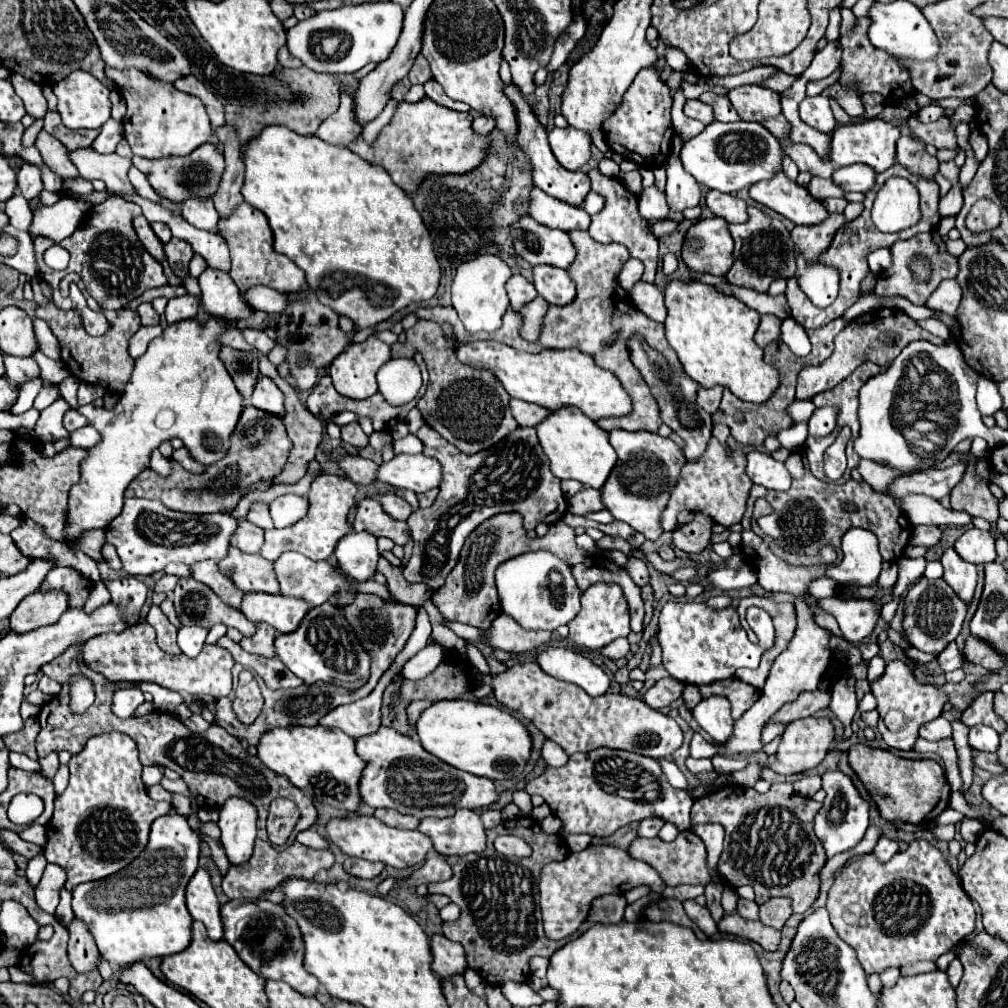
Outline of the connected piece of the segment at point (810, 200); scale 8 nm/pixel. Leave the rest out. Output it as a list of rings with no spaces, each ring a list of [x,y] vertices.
[[[780,169],[774,177],[758,181],[750,187],[750,197],[772,211],[788,217],[796,225],[814,225],[826,217],[826,209],[808,189],[800,187]]]

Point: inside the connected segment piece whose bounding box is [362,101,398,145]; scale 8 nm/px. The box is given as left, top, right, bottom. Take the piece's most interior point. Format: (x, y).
(370, 132)

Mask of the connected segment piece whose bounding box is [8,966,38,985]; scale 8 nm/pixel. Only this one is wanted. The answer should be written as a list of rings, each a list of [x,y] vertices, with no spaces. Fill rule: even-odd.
[[[11,966],[8,968],[8,971],[10,973],[10,980],[15,983],[30,983],[33,985],[38,984],[37,981],[35,981],[34,978],[32,978],[31,975],[27,974],[26,972],[23,972],[22,969],[18,966]]]

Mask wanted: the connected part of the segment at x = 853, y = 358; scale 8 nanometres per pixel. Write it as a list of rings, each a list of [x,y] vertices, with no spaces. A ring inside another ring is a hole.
[[[874,309],[868,311],[856,319],[852,319],[842,333],[834,339],[834,353],[818,367],[804,367],[798,375],[798,387],[796,391],[802,391],[802,399],[812,399],[816,393],[822,393],[826,389],[832,389],[840,381],[844,381],[858,365],[860,361],[874,361],[882,369],[910,343],[910,341],[928,340],[936,345],[944,343],[942,339],[922,329],[912,317],[908,317],[904,311],[898,309]]]

